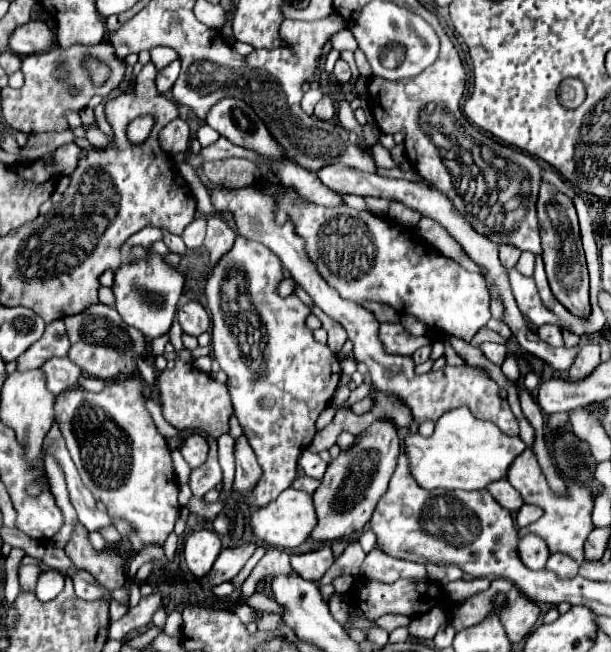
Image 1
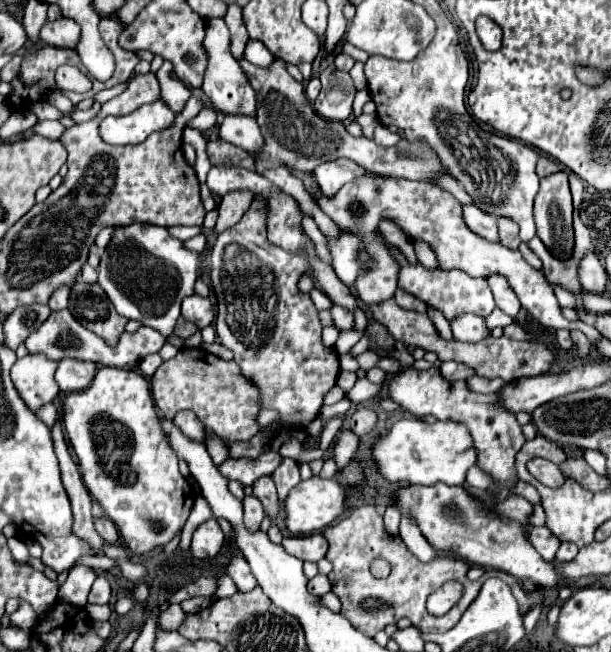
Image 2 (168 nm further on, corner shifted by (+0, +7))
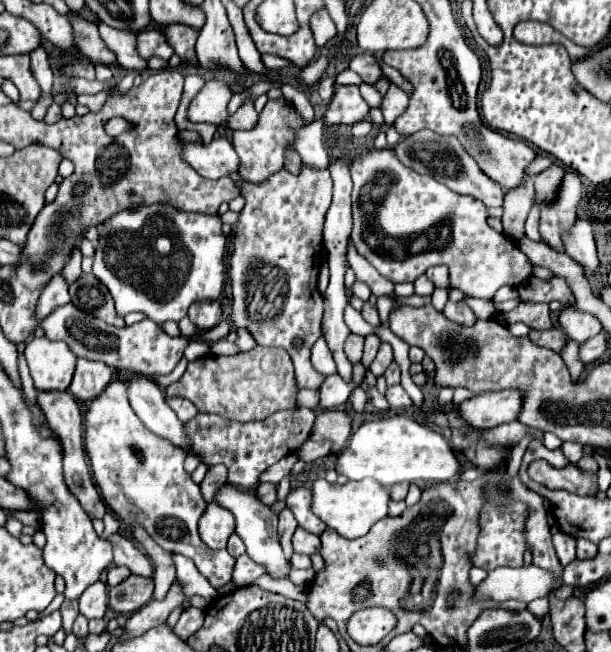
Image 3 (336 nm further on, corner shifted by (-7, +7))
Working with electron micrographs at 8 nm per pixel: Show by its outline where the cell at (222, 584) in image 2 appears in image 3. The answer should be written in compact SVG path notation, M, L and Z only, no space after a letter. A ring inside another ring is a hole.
M125 380L109 382L105 392L101 392L101 396L97 396L85 410L85 450L91 460L93 478L101 492L103 502L107 504L107 508L111 512L115 512L119 516L119 520L127 528L131 528L131 524L137 522L167 552L177 552L177 554L189 556L195 562L195 566L199 568L199 572L211 582L213 588L219 590L231 582L235 558L227 550L217 550L217 552L209 550L197 534L197 522L199 522L203 510L207 508L207 504L199 492L199 486L183 470L183 462L185 462L183 448L177 448L175 444L155 436L141 424L141 420L137 420L137 414L133 412L129 398L127 398Z

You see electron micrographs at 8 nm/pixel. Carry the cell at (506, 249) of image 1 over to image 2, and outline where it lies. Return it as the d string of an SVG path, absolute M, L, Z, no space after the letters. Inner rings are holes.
M498 218L498 232L500 232L500 242L504 242L508 248L518 248L520 246L520 236L518 236L518 224L512 218Z

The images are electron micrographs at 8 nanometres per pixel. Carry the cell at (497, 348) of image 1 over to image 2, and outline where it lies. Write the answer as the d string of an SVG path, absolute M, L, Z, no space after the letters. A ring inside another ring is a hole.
M460 314L454 320L450 320L450 328L456 340L466 340L466 342L474 342L474 340L482 340L482 336L488 336L488 328L484 324L484 318L474 316L474 314Z

